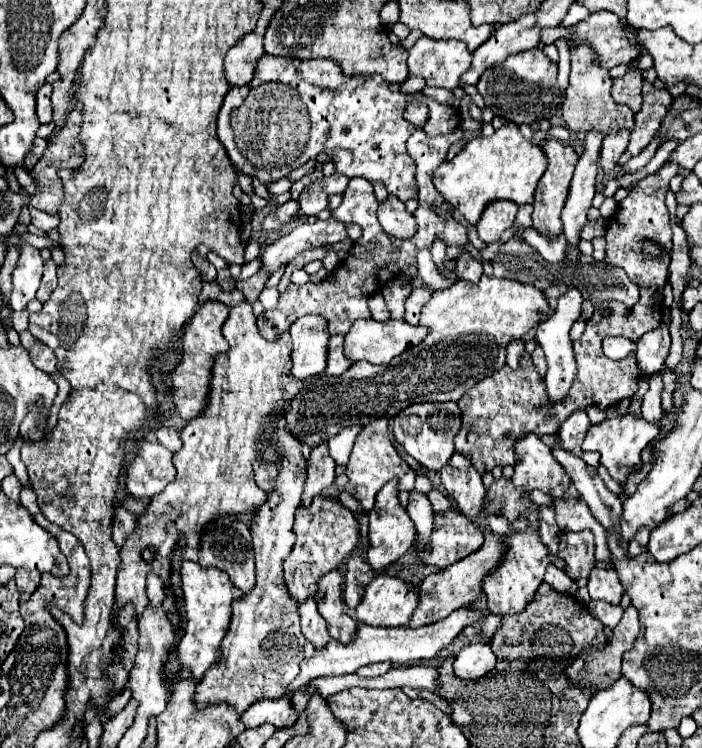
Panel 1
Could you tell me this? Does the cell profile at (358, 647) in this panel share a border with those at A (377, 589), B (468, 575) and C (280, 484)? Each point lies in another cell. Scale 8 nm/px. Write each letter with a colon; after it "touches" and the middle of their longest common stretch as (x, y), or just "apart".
A: touches (382, 626)
B: touches (442, 619)
C: touches (295, 676)

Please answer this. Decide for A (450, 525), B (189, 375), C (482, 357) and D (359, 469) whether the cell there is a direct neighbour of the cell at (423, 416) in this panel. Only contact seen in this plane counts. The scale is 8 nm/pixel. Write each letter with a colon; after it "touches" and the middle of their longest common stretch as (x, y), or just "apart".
A: apart
B: apart
C: touches (422, 402)
D: touches (389, 429)

